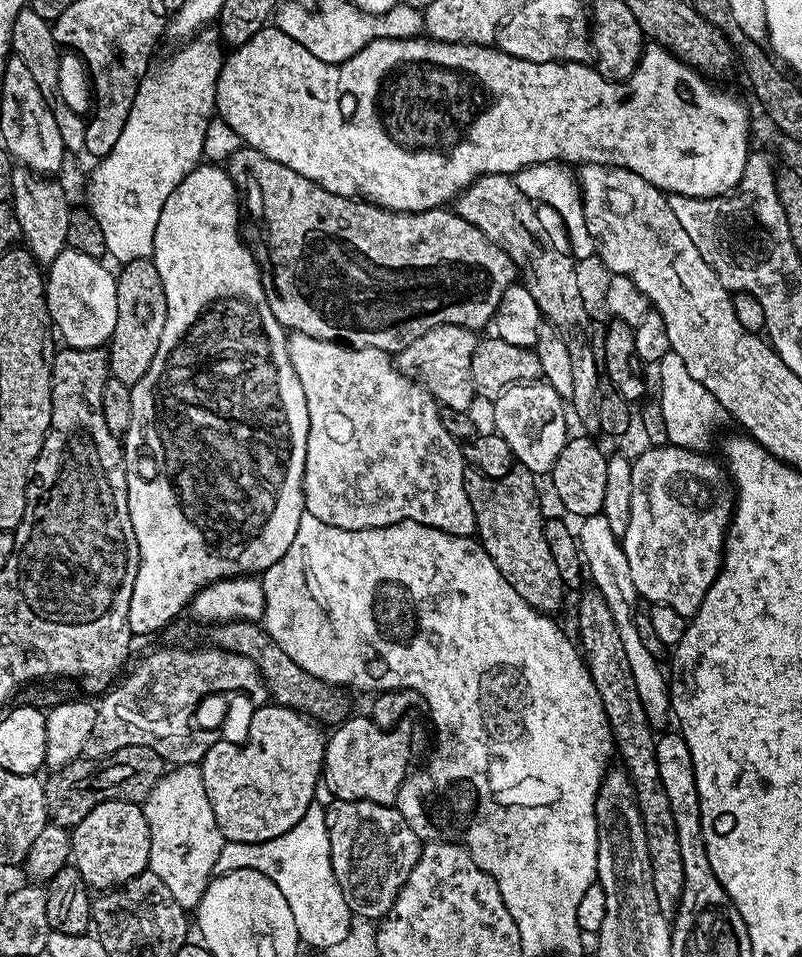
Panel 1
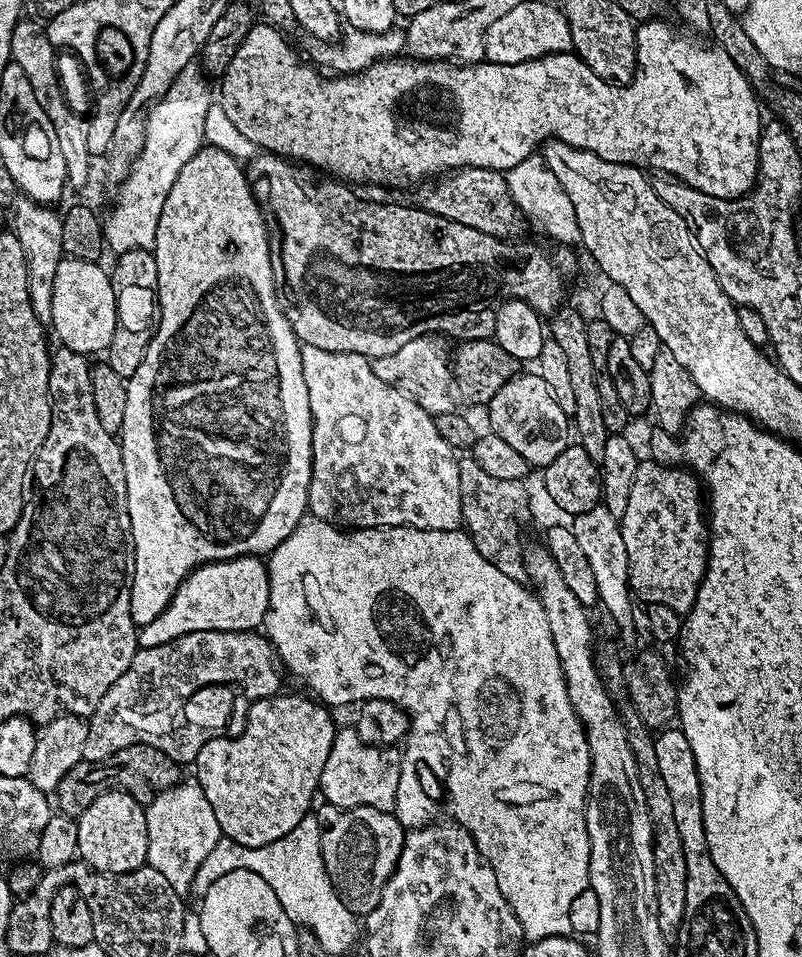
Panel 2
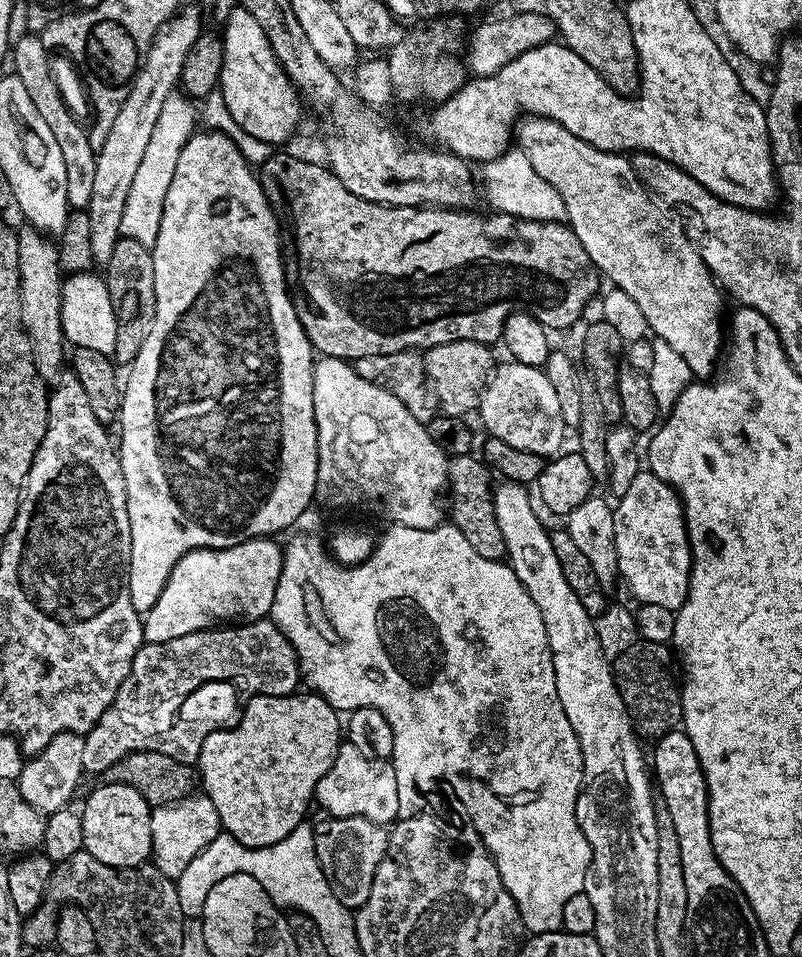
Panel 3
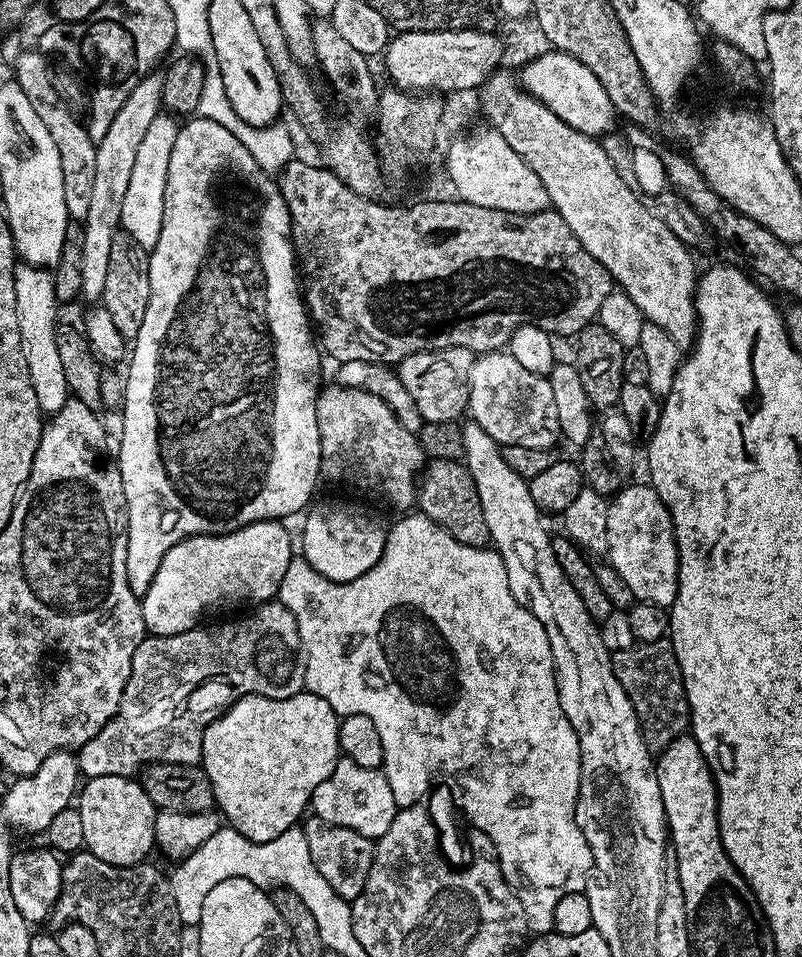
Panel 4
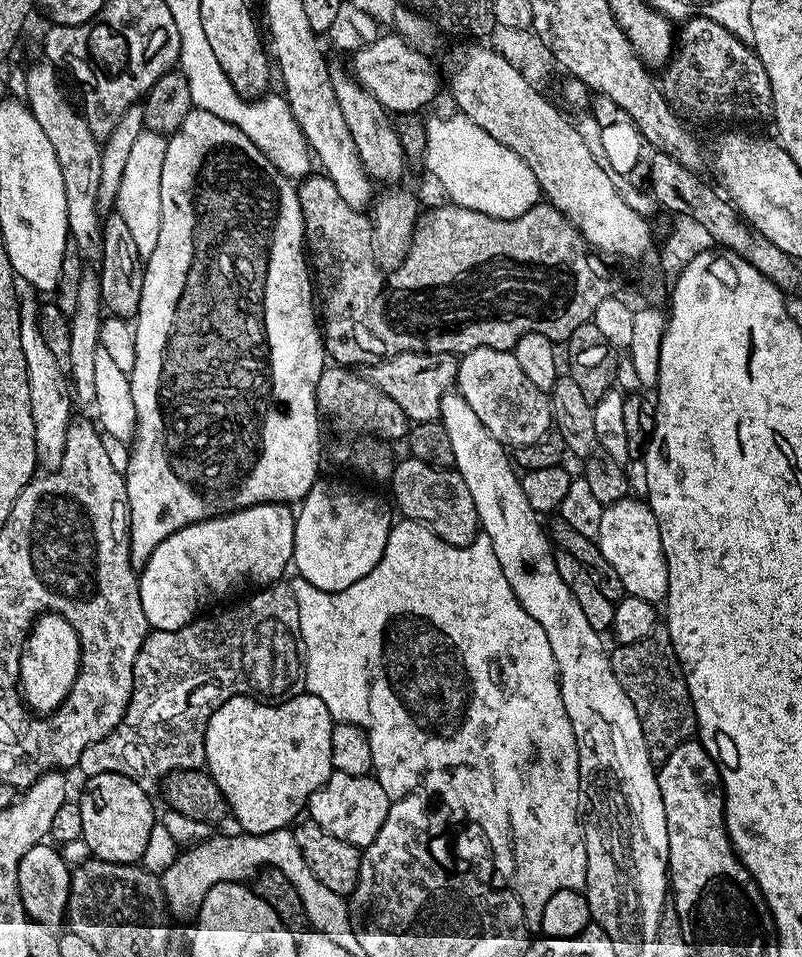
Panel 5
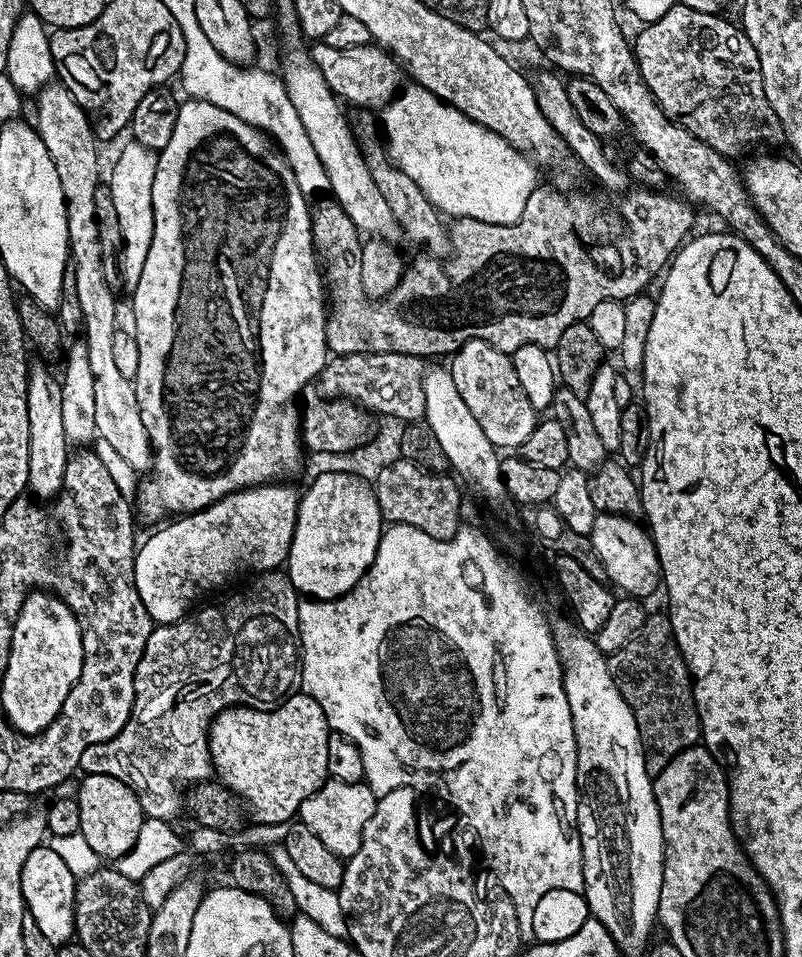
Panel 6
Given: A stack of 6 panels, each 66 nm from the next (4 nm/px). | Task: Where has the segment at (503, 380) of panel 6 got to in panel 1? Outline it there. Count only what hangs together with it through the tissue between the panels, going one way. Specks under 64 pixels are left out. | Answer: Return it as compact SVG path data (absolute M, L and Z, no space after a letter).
M529 382L512 384L495 397L493 404L496 404L492 408L495 431L506 438L519 467L529 468L533 474L551 473L558 454L562 454L570 439L565 397L559 396L546 383Z

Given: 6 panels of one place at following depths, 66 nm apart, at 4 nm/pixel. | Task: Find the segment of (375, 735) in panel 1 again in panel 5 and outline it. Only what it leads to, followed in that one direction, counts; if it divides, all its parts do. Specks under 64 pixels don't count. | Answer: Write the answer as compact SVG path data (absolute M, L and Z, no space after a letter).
M333 771L332 776L309 798L306 805L307 815L317 824L322 826L325 832L329 832L334 838L342 838L342 842L350 842L355 848L365 849L382 830L382 822L386 822L388 805L390 801L382 786L372 775L355 776L354 774L342 774Z

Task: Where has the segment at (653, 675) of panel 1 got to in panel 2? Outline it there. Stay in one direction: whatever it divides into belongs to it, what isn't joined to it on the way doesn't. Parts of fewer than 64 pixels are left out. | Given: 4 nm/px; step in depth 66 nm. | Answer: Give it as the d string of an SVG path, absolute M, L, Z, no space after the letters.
M599 503L590 510L575 516L570 527L574 538L578 538L581 550L586 553L586 558L590 561L590 571L594 574L594 582L598 582L599 607L601 609L604 607L616 619L622 639L635 641L636 627L631 621L633 593L628 583L628 555L626 544L622 542L619 519L614 514L610 514L610 510L605 508L603 503Z

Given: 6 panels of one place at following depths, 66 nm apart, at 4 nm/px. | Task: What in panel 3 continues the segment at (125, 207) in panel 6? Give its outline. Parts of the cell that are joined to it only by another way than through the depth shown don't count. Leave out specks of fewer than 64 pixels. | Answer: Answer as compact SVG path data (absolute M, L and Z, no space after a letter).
M173 94L166 98L166 102L162 102L162 114L158 114L154 134L150 134L150 142L146 146L146 158L142 158L138 165L138 174L134 174L134 186L130 186L130 194L126 198L126 211L122 214L120 231L124 236L134 238L134 242L142 242L142 246L150 249L156 247L166 190L170 190L170 178L174 178L178 154L182 154L182 146L186 146L198 128L198 108L192 104L195 103L183 94Z

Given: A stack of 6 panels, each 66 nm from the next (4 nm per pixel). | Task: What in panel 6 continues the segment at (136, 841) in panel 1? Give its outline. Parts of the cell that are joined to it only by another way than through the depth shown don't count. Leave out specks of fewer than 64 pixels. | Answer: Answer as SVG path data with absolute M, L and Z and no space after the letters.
M102 774L85 775L79 781L75 797L80 807L80 831L86 842L100 858L126 855L136 845L146 819L143 806L139 804L136 790L118 778Z

